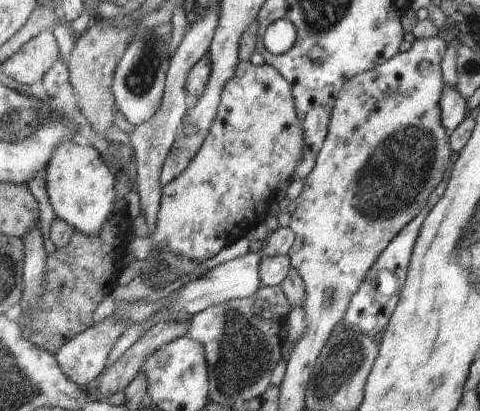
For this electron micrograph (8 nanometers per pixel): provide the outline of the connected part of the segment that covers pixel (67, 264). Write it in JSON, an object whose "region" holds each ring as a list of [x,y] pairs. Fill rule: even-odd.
{"region":[[[107,160],[108,166],[117,178],[119,196],[113,211],[114,218],[108,220],[108,228],[104,234],[85,236],[76,231],[70,244],[62,249],[56,249],[47,257],[47,274],[45,292],[39,306],[30,313],[21,308],[20,316],[16,319],[26,337],[40,349],[55,355],[66,344],[76,339],[77,335],[88,331],[94,323],[94,312],[100,302],[118,285],[116,270],[124,268],[124,257],[128,254],[130,229],[133,228],[132,218],[126,208],[123,196],[129,189],[129,183],[112,161]],[[118,216],[118,220],[116,220]]]}

